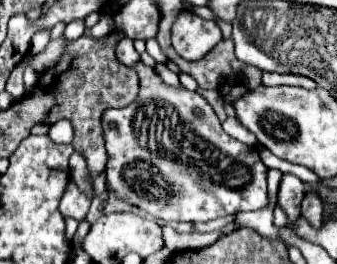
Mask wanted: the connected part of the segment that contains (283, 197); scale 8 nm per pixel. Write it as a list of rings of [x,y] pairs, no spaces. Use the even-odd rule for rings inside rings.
[[[290,173],[282,175],[280,187],[278,187],[278,195],[276,195],[276,203],[286,211],[288,227],[300,215],[300,201],[302,201],[302,197],[308,191],[314,191],[314,189],[310,185],[302,183],[298,177],[294,177]]]

